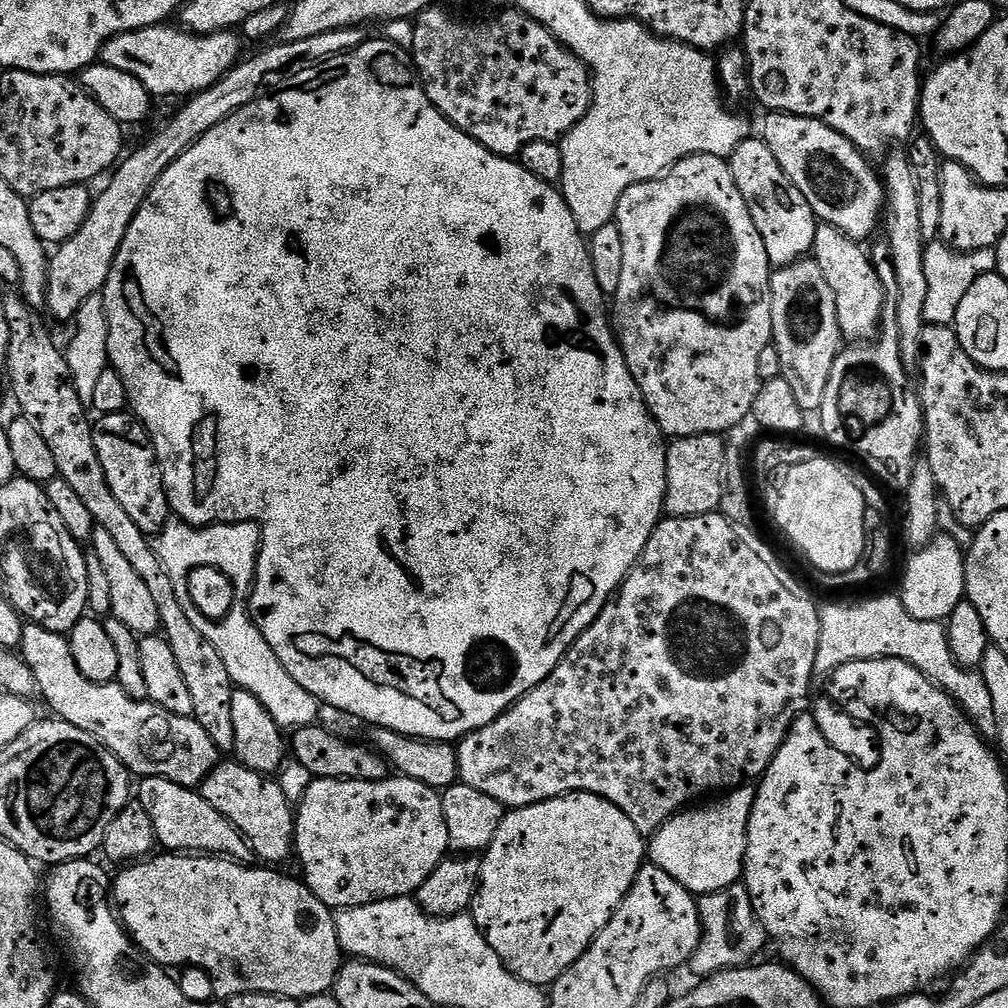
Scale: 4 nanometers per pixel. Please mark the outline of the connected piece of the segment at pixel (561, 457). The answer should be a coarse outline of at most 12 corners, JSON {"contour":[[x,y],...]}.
{"contour":[[365,39],[104,283],[290,678],[459,741],[665,515],[559,187]]}

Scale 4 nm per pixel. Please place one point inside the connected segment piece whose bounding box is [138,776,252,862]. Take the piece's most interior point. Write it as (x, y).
(183, 820)

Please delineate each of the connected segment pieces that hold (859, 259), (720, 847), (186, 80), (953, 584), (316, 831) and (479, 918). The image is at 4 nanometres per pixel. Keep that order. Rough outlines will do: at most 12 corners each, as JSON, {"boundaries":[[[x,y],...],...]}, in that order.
{"boundaries":[[[821,223],[814,258],[834,290],[838,326],[875,337],[884,287],[857,241]],[[756,788],[671,816],[650,860],[688,892],[744,874]],[[167,23],[112,36],[99,59],[156,98],[213,88],[241,59],[235,31]],[[940,534],[912,556],[907,613],[945,621],[966,598],[963,549]],[[317,780],[294,852],[327,908],[412,896],[449,855],[441,793]],[[609,800],[505,811],[470,915],[551,986],[645,863]]]}

